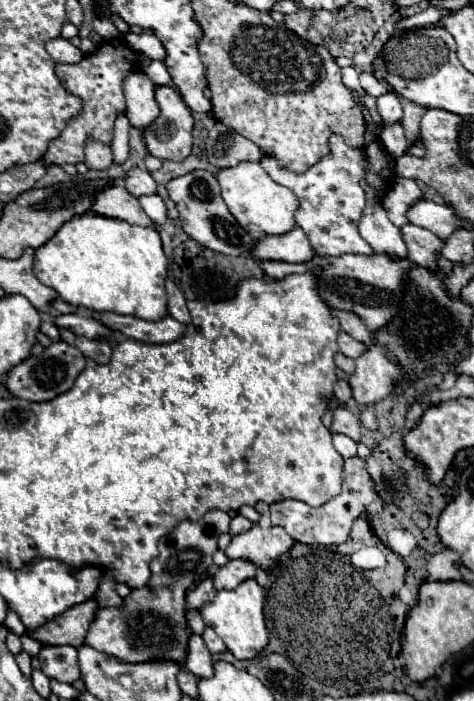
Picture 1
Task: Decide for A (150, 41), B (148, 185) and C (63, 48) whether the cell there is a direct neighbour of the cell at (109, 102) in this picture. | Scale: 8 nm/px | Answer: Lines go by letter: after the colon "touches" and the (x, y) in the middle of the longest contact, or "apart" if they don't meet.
A: touches (130, 47)
B: apart
C: touches (71, 63)

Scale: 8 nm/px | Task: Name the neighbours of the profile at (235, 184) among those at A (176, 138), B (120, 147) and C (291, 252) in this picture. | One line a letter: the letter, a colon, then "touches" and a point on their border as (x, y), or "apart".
A: apart
B: apart
C: touches (276, 235)

